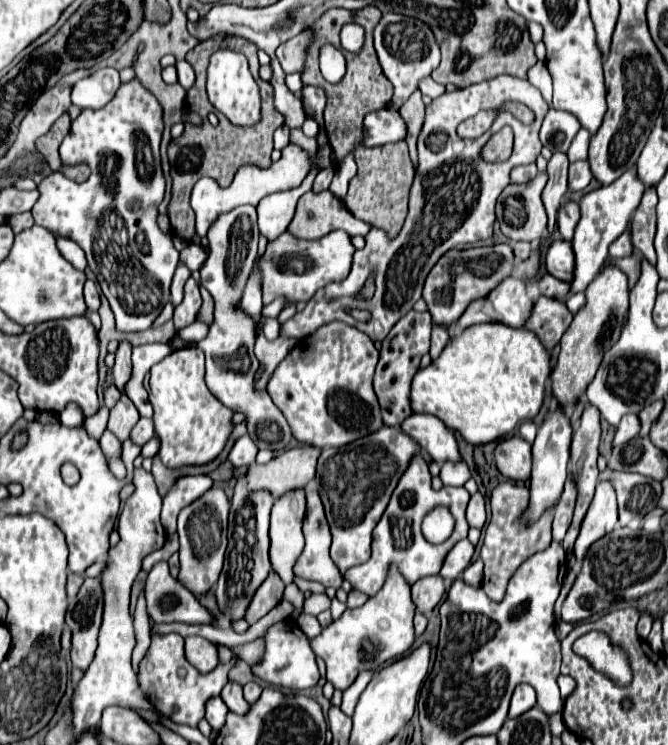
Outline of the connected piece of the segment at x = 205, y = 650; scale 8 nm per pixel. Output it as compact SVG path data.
M186 637L186 659L200 673L210 673L220 663L216 645L204 637Z

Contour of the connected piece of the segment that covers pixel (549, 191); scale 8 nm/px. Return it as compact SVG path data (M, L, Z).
M554 153L548 161L548 183L542 193L542 203L548 213L548 231L546 237L550 237L556 229L556 213L562 205L562 197L566 193L566 173L568 173L568 157L566 153Z

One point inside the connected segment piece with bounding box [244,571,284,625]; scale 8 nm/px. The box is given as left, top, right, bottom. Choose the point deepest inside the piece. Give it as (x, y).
(270, 593)

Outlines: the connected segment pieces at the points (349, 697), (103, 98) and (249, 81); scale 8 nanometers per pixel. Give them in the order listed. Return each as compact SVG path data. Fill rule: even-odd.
M364 671L364 673L358 675L356 681L344 691L344 699L342 699L342 707L340 707L340 709L342 709L348 717L354 715L354 707L356 707L356 703L358 703L358 699L360 699L360 693L366 689L366 685L368 685L370 679L372 679L372 675L374 675L374 671Z
M106 67L80 79L72 89L72 105L80 109L104 107L116 95L120 87L120 75L116 69Z
M222 49L218 53L214 53L210 57L210 65L208 65L208 97L210 97L210 103L220 111L224 113L234 125L242 125L242 127L248 127L248 125L256 125L260 123L260 117L262 117L262 101L260 101L260 89L250 73L250 67L248 67L248 61L244 55L240 53L234 53L230 49Z

